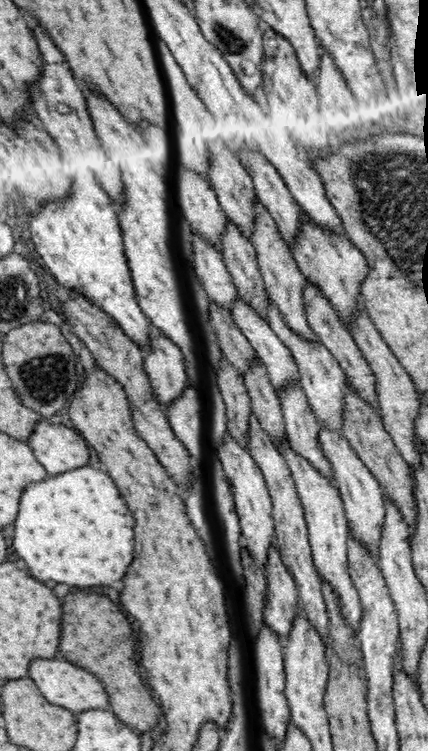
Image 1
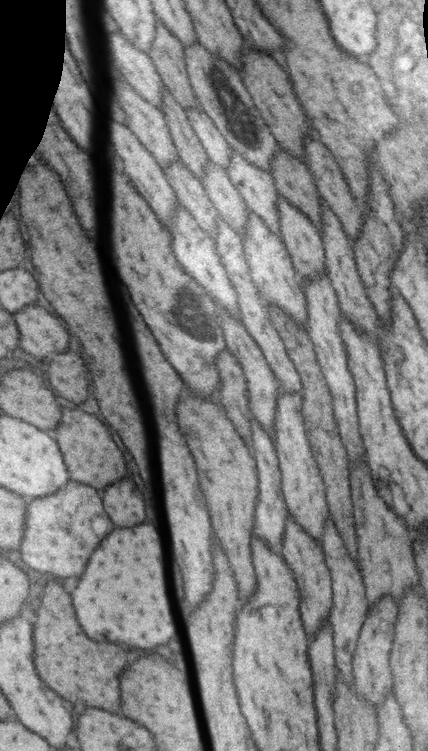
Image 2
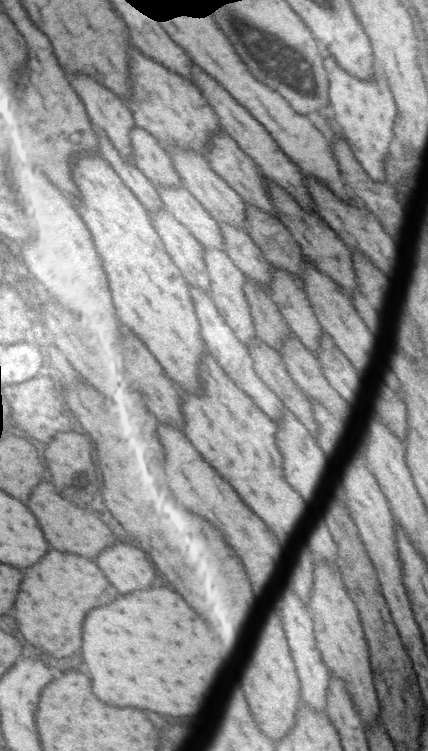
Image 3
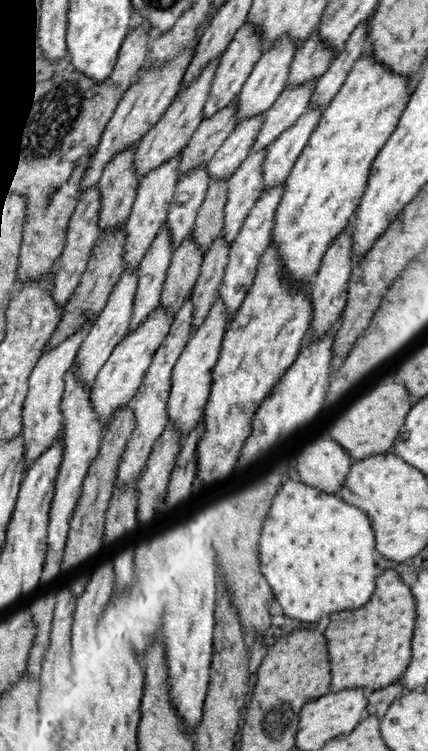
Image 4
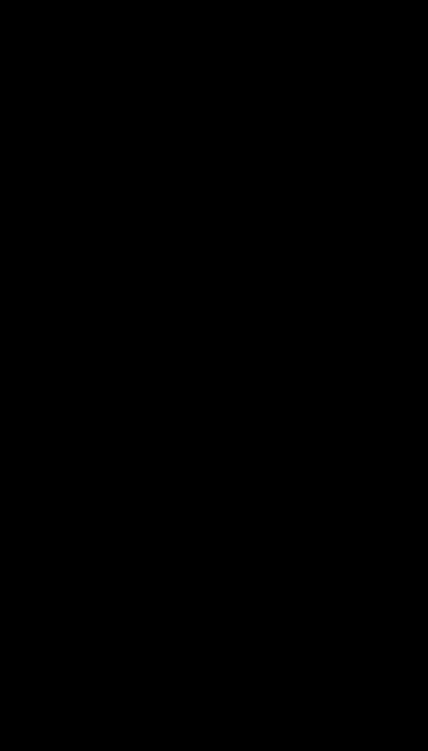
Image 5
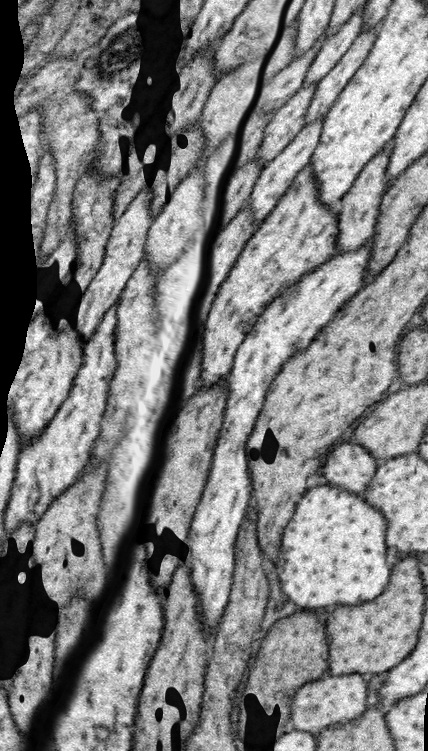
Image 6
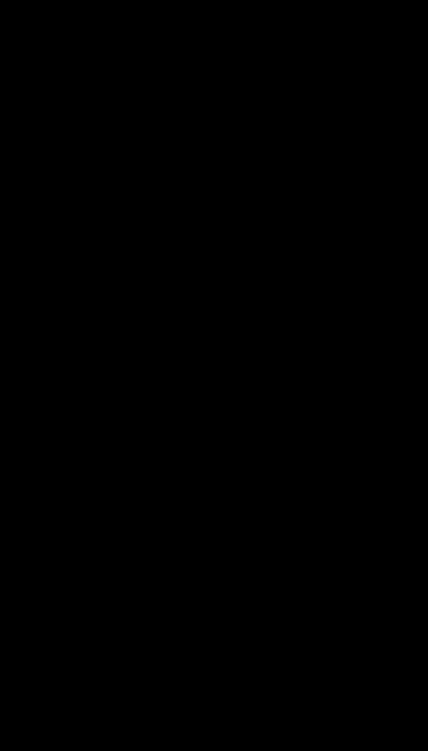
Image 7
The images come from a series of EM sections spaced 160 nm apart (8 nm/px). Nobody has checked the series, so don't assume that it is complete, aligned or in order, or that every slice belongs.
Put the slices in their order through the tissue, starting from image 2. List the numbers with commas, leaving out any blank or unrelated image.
2, 6, 4, 3, 1

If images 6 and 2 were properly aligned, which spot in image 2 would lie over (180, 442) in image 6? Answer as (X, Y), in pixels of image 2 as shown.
(240, 493)

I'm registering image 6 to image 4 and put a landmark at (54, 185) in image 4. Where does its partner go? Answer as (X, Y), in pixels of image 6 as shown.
(108, 130)

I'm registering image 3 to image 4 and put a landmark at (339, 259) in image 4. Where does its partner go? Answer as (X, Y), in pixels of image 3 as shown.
(117, 317)

